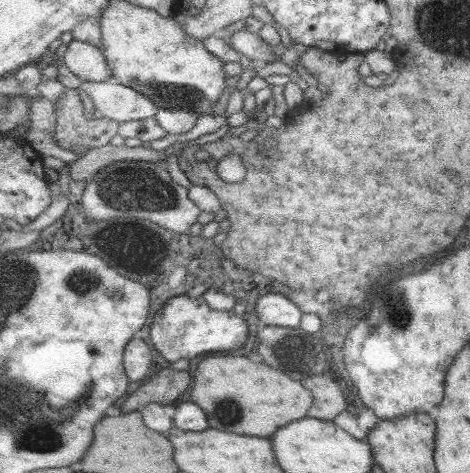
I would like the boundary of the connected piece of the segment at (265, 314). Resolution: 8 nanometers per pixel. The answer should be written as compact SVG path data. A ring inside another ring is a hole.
M267 293L257 301L259 317L265 325L299 328L303 311L281 293Z

